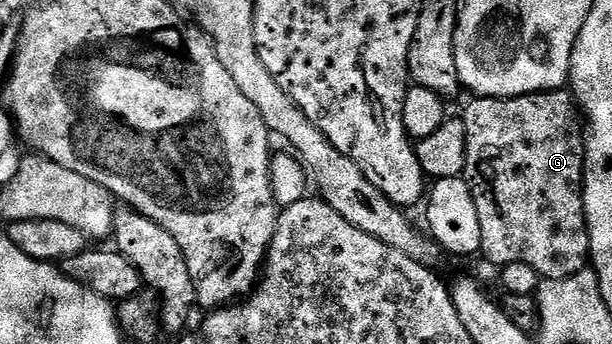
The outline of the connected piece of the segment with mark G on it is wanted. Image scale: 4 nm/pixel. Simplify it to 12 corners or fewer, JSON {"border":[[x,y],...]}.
{"border":[[573,94],[471,100],[481,254],[587,270]]}

